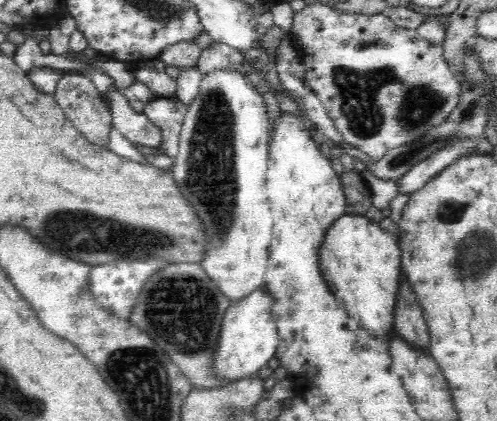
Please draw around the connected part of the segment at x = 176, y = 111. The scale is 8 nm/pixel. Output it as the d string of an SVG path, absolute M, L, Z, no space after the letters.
M157 97L145 104L143 114L161 130L162 152L170 158L178 154L179 138L187 108L174 97Z

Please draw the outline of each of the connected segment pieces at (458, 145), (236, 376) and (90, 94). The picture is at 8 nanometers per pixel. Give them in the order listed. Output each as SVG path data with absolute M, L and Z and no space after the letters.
M477 139L456 141L453 145L441 148L436 154L416 163L402 178L399 178L398 193L411 195L416 193L430 178L436 176L438 171L446 168L454 158L474 150Z
M262 287L250 293L250 296L231 302L223 316L221 334L214 352L212 352L212 370L218 379L228 382L252 377L264 366L268 360L274 358L278 346L277 324L270 318L270 307L274 301L270 293Z
M68 73L61 78L53 95L64 111L66 118L81 132L84 138L93 145L98 145L99 148L108 149L110 130L113 127L114 119L102 101L104 95L94 87L89 77L78 75L78 73Z

